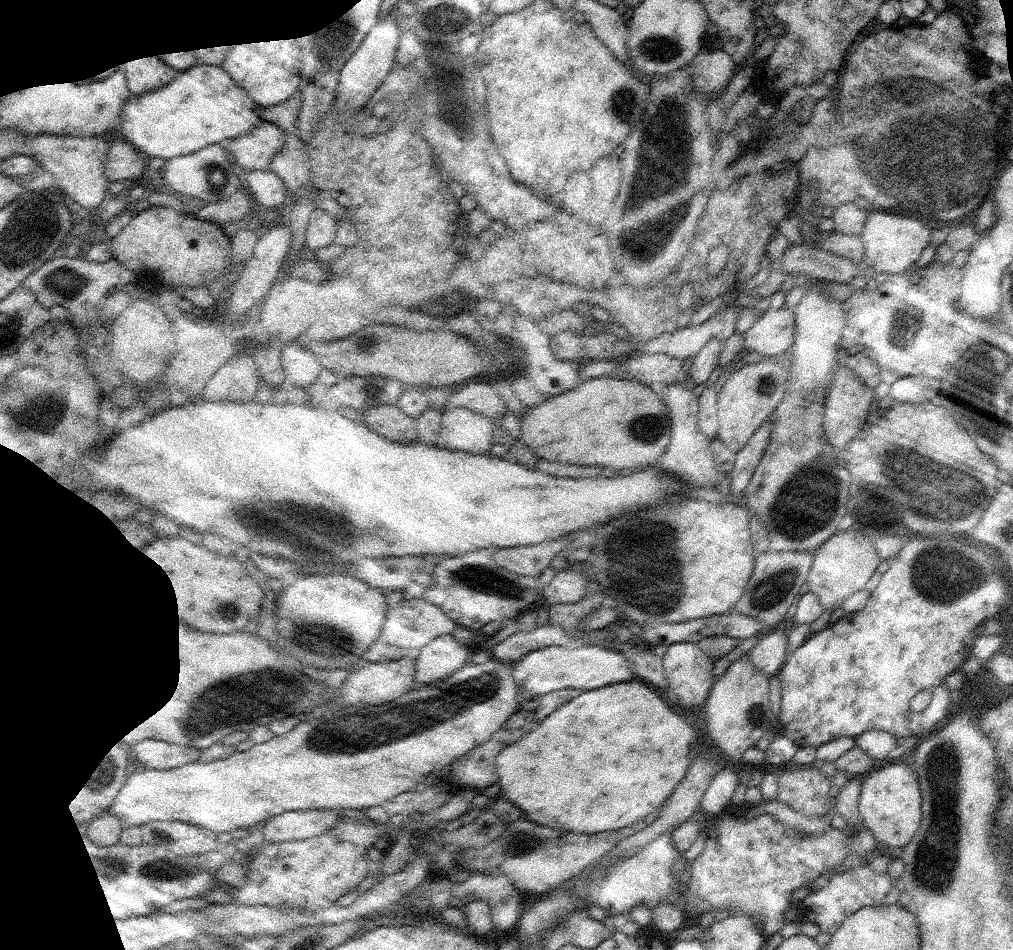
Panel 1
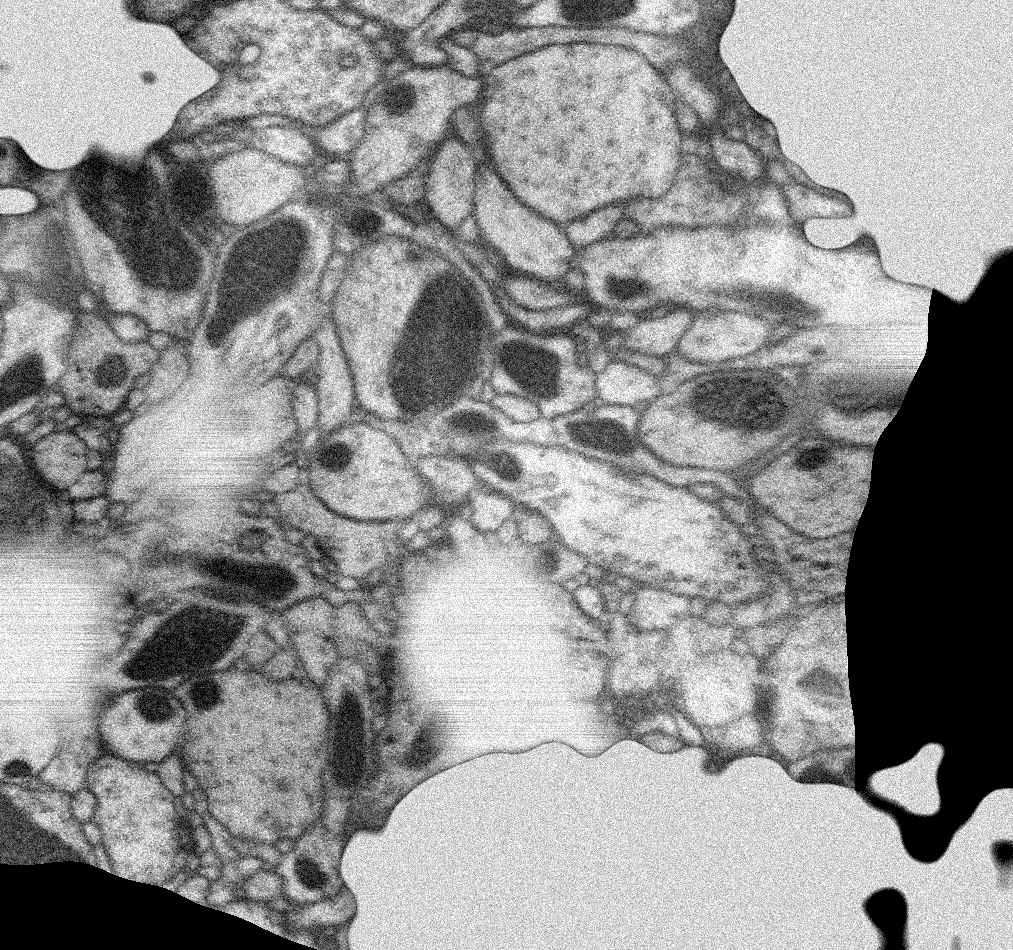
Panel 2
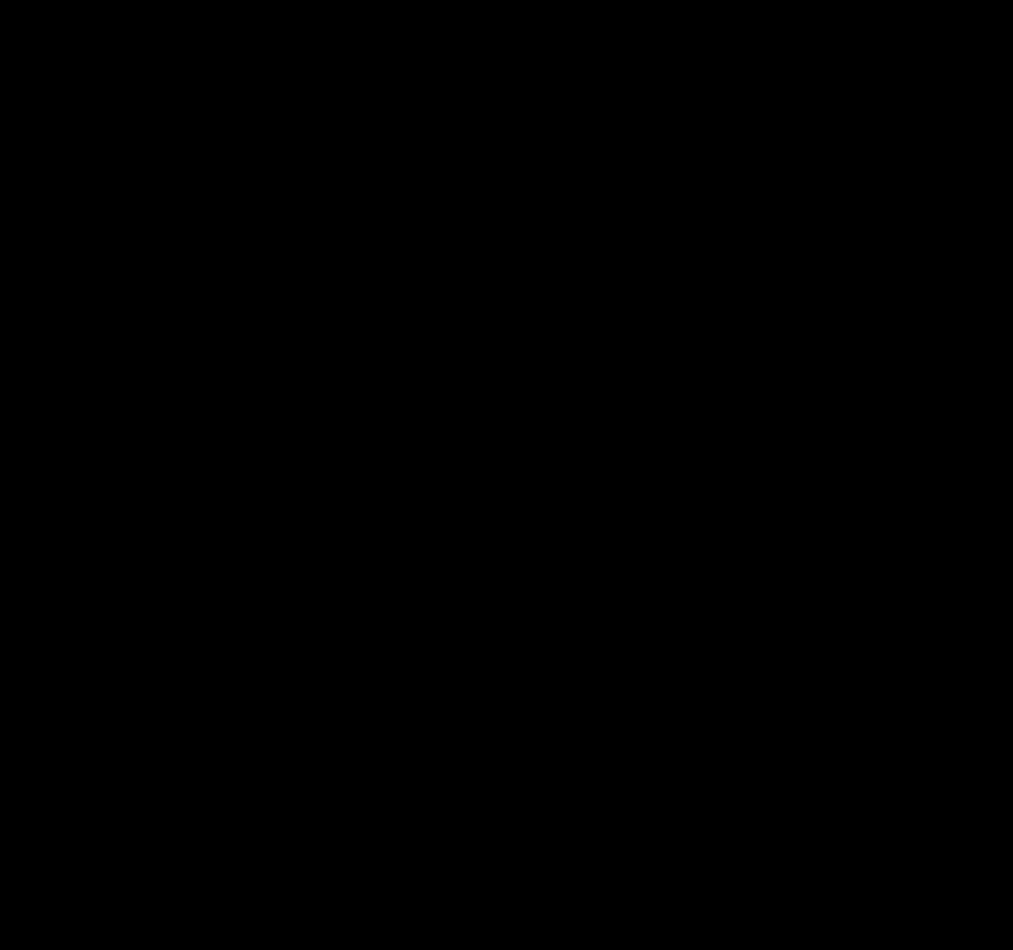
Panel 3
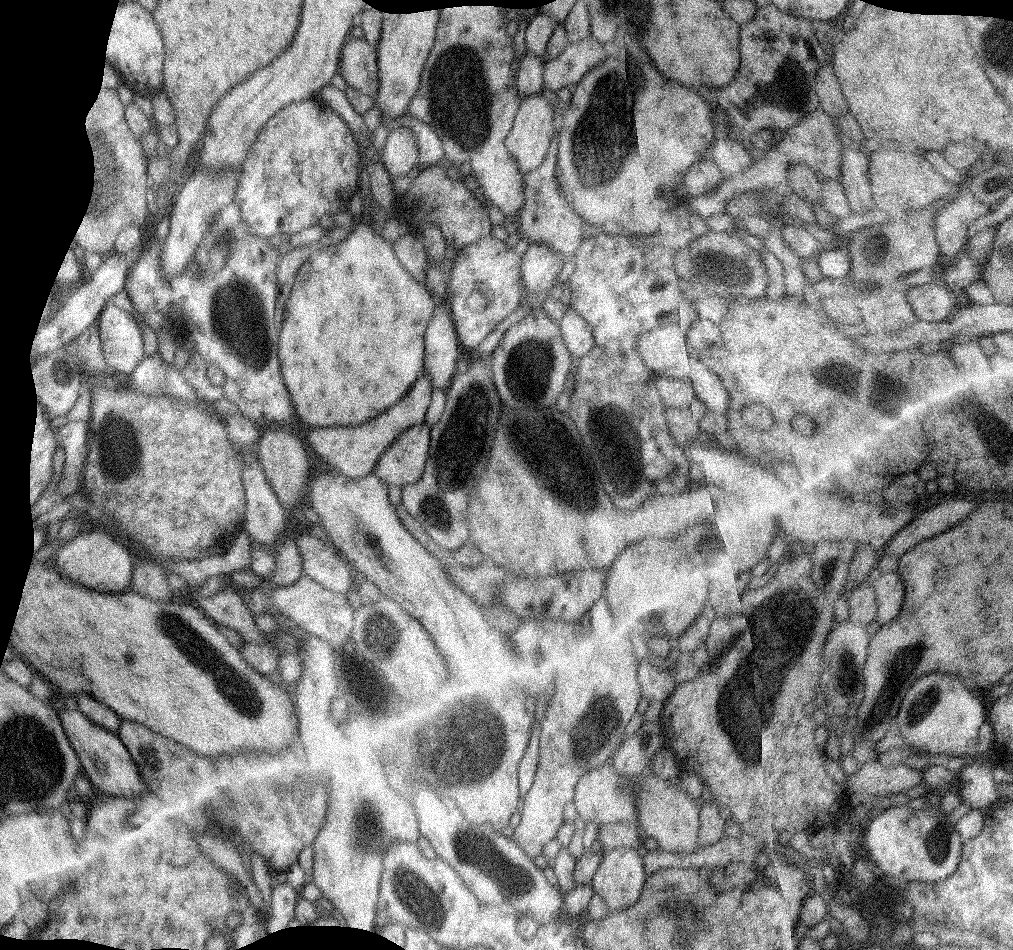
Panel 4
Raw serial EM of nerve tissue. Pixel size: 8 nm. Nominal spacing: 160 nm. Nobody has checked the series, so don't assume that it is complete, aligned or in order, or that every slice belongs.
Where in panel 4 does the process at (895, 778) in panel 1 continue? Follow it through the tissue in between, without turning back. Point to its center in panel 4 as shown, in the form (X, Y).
(96, 559)

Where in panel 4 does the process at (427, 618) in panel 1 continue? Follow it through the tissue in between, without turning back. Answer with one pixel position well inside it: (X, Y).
(540, 267)

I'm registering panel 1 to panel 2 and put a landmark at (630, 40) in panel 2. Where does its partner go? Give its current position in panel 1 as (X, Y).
(599, 836)

